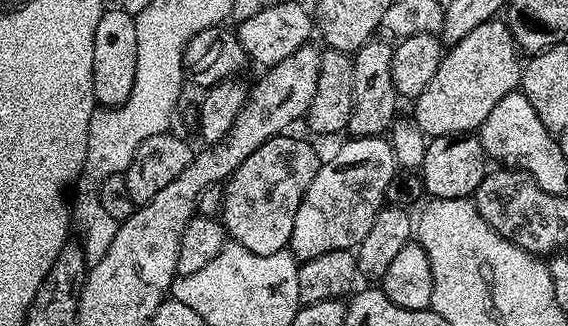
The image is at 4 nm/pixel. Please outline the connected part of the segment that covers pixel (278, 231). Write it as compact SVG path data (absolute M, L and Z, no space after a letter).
M282 135L263 143L224 182L219 220L226 234L255 255L280 253L291 239L295 211L319 168L317 153L305 141Z

